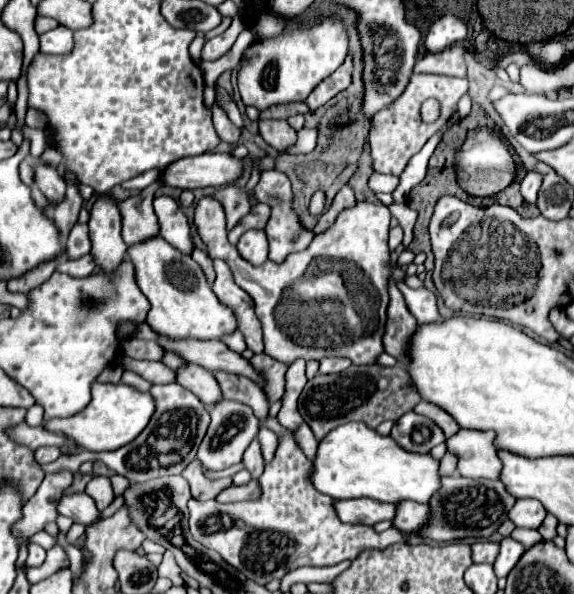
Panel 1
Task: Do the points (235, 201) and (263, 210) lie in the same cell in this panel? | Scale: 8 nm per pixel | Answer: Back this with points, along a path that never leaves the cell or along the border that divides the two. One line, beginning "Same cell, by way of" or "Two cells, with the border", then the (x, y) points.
Two cells, with the border (231, 230), (250, 211), (251, 207)

